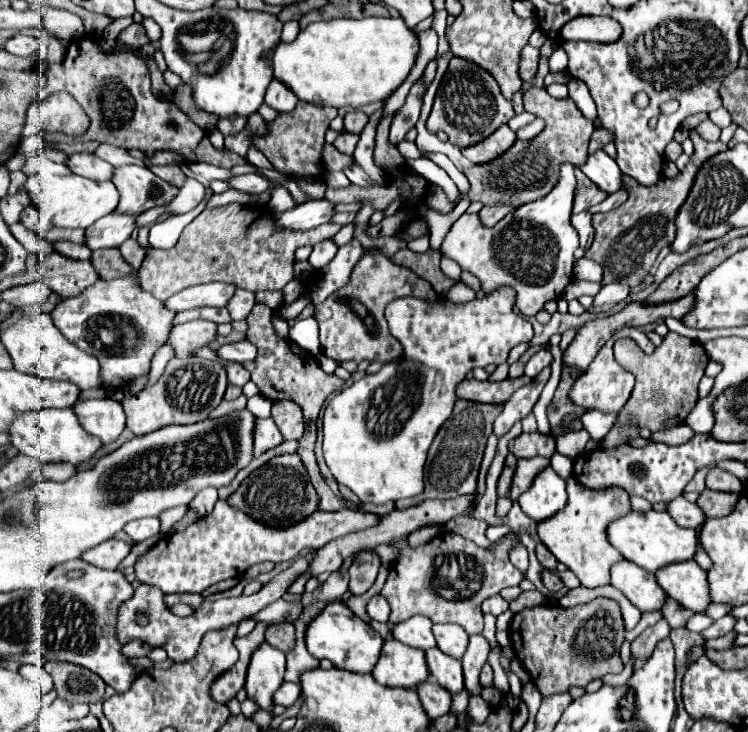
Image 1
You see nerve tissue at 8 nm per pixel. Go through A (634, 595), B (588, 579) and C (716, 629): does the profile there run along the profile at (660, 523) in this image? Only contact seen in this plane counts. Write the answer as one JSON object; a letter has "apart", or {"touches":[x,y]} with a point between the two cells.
{"A":{"touches":[639,566]},"B":{"touches":[607,537]},"C":"apart"}

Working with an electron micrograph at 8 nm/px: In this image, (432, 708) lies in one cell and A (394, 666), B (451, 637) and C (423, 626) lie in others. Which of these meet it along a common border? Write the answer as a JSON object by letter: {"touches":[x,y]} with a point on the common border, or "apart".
{"A":{"touches":[421,682]},"B":"apart","C":"apart"}

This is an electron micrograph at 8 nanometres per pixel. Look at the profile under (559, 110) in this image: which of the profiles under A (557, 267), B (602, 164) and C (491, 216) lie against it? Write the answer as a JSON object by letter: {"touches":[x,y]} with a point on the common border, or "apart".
{"A":{"touches":[552,186]},"B":{"touches":[585,161]},"C":{"touches":[500,204]}}

